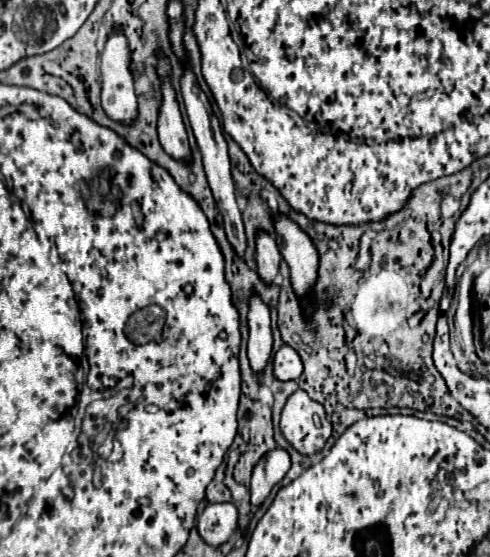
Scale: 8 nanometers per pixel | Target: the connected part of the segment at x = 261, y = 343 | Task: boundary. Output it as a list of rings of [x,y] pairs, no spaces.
[[[252,293],[250,297],[250,311],[248,311],[248,359],[256,373],[260,373],[272,353],[272,331],[270,331],[270,311],[268,305]]]

